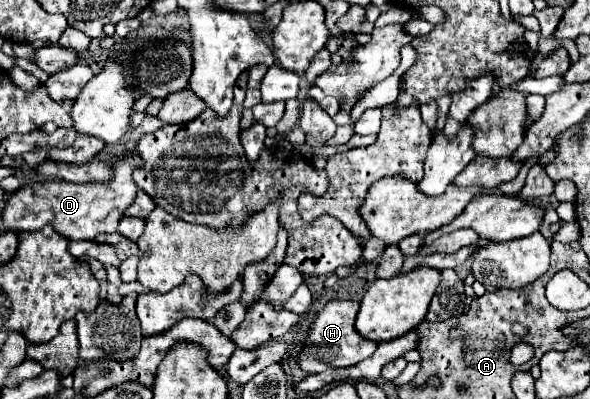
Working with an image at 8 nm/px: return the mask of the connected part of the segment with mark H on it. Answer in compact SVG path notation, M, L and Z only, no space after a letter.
M331 301L323 307L317 319L311 323L311 333L307 337L307 347L297 355L297 363L307 373L323 373L325 369L355 365L375 351L375 341L367 341L355 333L355 317L359 311L357 301Z

